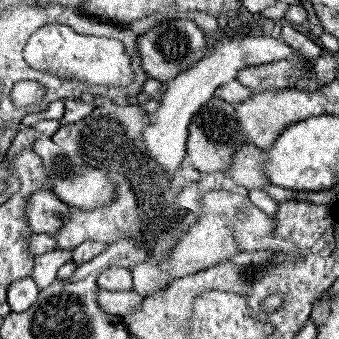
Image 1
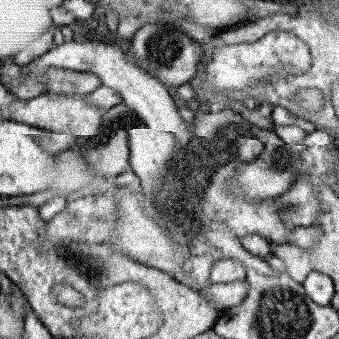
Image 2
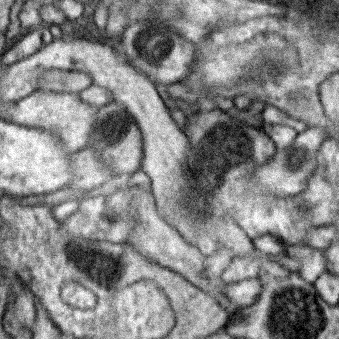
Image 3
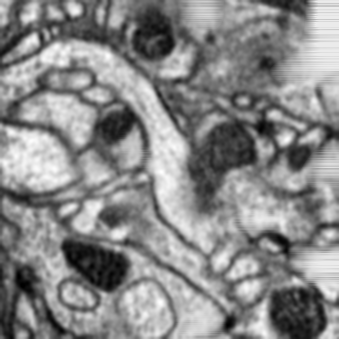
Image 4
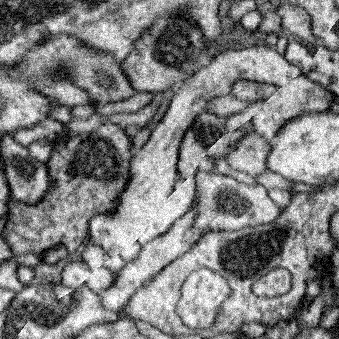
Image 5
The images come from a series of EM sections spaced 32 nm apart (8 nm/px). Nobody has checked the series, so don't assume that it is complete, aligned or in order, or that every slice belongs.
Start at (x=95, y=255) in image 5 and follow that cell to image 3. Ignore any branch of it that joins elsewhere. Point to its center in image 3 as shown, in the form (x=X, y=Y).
(x=214, y=266)

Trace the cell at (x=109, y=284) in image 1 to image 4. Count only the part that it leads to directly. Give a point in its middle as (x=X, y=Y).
(x=246, y=264)

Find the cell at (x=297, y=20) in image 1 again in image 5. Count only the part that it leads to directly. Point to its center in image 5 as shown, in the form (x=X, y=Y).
(x=295, y=21)

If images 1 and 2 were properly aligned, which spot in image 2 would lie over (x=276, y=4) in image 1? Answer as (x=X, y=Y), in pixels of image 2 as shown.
(x=59, y=10)

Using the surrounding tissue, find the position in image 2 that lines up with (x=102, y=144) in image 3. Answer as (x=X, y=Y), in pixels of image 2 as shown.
(x=91, y=144)

